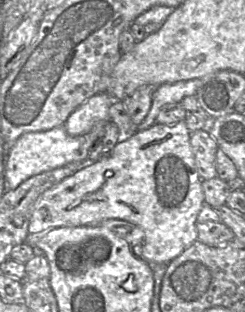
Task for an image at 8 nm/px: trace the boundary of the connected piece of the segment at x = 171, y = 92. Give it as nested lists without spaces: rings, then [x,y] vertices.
[[[198,78],[158,86],[152,95],[150,110],[145,119],[137,126],[136,132],[143,131],[155,124],[156,118],[164,105],[181,102],[186,96],[196,95],[200,86],[201,79]]]

